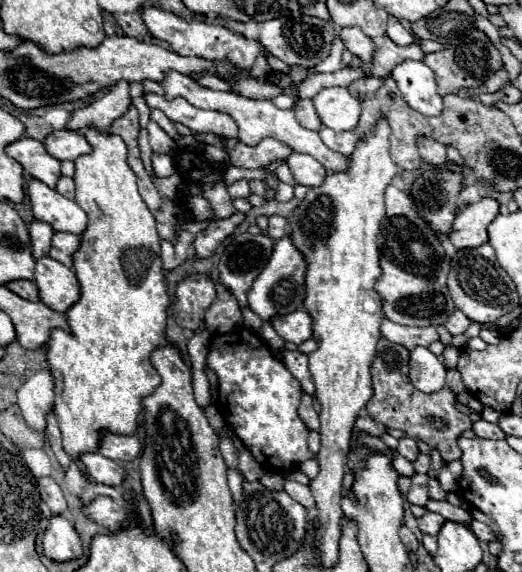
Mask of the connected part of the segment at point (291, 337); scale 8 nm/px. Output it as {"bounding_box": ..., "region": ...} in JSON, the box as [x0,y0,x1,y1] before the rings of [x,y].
{"bounding_box":[272,309,312,345],"region":[[[304,309],[274,319],[272,327],[284,341],[290,341],[294,345],[300,345],[312,337],[312,317]]]}

